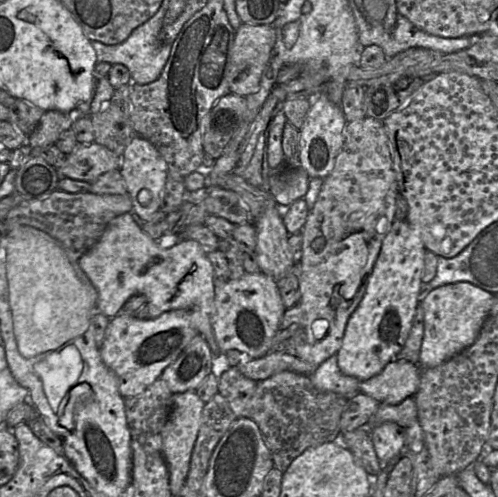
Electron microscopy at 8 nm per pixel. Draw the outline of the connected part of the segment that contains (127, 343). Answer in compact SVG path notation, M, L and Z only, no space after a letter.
M174 310L152 319L137 319L133 315L118 314L110 318L100 355L117 377L120 394L124 398L142 393L173 363L182 350L197 335L185 310Z

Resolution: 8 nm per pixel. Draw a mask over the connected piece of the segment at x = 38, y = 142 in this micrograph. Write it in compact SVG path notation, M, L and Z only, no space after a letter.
M47 110L43 113L38 125L27 136L27 142L33 147L46 147L54 144L60 134L71 128L72 116L59 110Z

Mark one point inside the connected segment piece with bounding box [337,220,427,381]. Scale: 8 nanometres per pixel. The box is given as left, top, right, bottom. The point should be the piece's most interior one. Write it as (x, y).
(376, 331)

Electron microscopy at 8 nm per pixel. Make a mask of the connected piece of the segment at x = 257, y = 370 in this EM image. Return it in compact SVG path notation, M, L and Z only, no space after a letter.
M270 351L263 357L240 363L236 367L243 375L255 381L265 380L284 370L311 375L316 368L286 351Z

